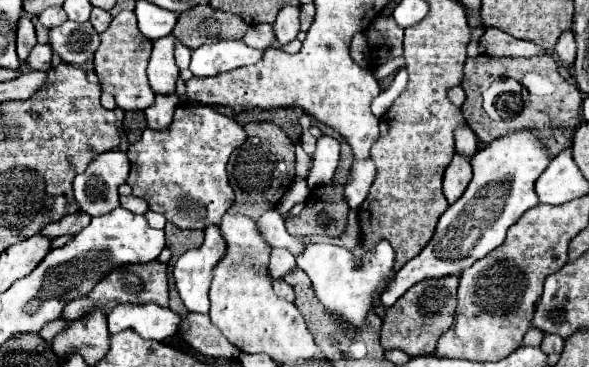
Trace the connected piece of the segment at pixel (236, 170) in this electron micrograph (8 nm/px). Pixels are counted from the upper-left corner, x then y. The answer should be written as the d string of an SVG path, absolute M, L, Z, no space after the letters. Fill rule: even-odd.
M252 122L244 126L248 140L244 146L240 146L238 150L232 152L230 162L228 162L228 178L230 178L230 186L236 194L236 202L232 204L232 208L228 212L232 214L246 214L248 218L258 220L266 210L272 210L278 206L280 198L284 196L284 192L294 184L294 176L296 176L296 152L294 152L294 144L290 142L290 138L286 134L282 134L282 128L272 124L272 122Z

